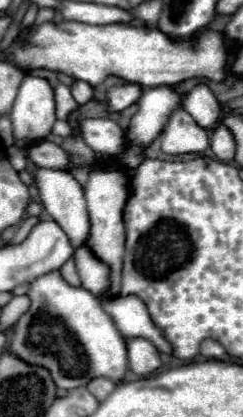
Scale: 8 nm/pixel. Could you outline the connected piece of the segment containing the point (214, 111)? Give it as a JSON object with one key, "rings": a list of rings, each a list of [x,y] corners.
{"rings":[[[199,83],[195,85],[187,97],[183,99],[183,109],[193,115],[193,119],[205,127],[205,129],[215,129],[219,123],[219,101],[215,99],[213,91]]]}

